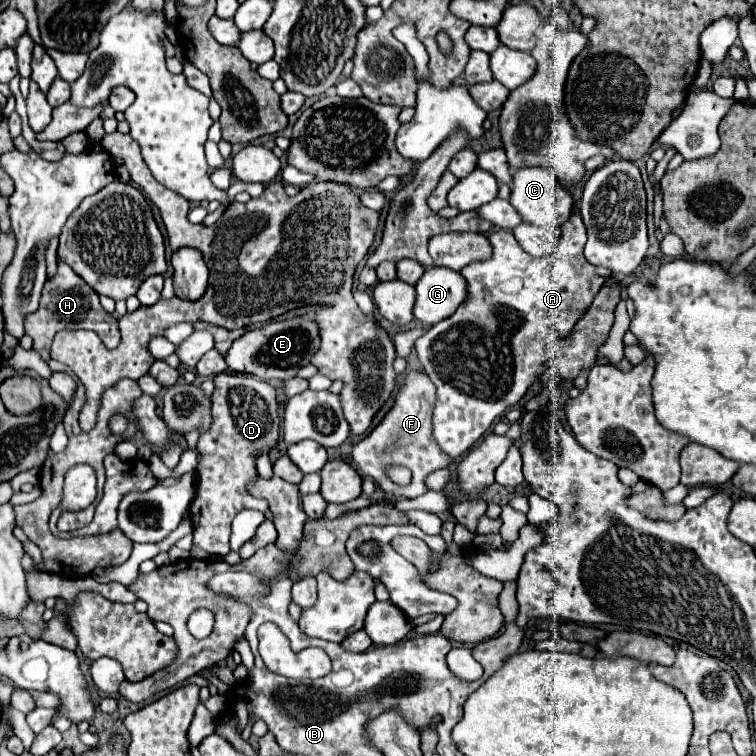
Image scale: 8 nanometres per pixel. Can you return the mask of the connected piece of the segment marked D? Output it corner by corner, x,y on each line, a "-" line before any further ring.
218,373
212,393
212,427
198,441
198,485
190,503
190,521
194,525
194,547
210,555
226,555
230,551
230,523
240,509
266,511
268,501
250,495
248,483
258,477
256,459
270,453
278,443
280,417
276,389
258,379
238,373

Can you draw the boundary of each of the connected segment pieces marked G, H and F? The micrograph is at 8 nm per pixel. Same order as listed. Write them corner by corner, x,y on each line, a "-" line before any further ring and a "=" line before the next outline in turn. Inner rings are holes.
430,267
416,283
414,317
424,325
436,325
456,311
466,299
466,281
446,267
=
58,263
56,277
46,281
46,285
44,285
42,299
40,299
40,309
36,313
28,313
26,319
24,319
24,329
34,339
34,349
50,363
51,372
68,369
62,363
52,361
52,357
50,357
50,343
52,343
54,335
58,331
66,329
66,327
84,327
84,329
96,331
98,337
102,339
102,343
108,349
114,349
120,343
118,319
102,309
102,305
98,301
98,295
92,287
88,287
66,263
=
408,369
404,375
404,381
396,393
392,409
386,413
386,417
380,421
380,425
374,427
372,433
366,439
362,439
360,443
356,443
352,449
352,459
354,459
354,465
360,469
360,473
370,477
390,497
408,499
408,497
418,497
418,495
426,493
428,491
426,477
434,469
448,467
454,463
450,455
442,453
442,449
438,447
438,443
434,443
434,437
432,437
434,401
436,401
436,387
430,381
430,377
424,371
-
436,453
438,453
438,457
436,457
-
394,465
402,465
412,471
410,485
402,487
388,479
386,469
394,467

